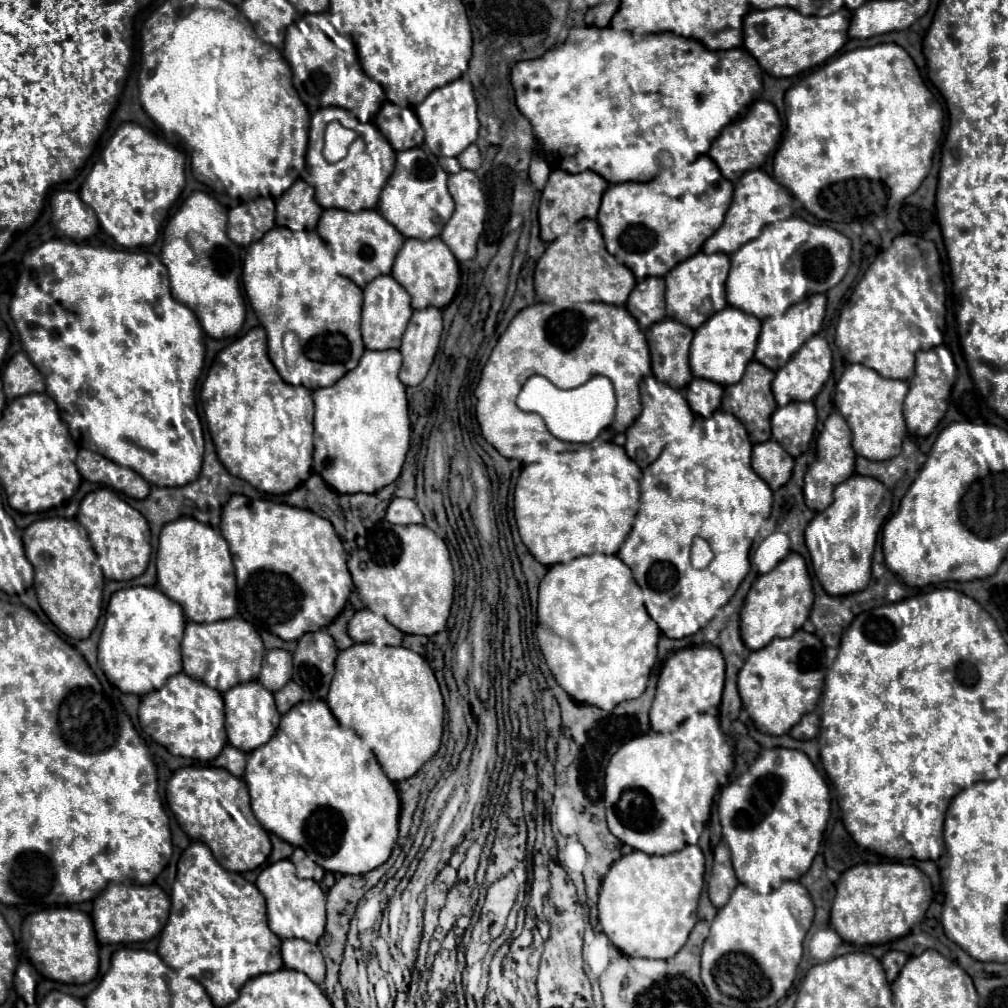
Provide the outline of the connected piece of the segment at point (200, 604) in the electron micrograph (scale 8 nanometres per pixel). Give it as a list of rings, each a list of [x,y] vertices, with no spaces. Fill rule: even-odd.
[[[193,517],[175,519],[161,529],[157,549],[157,587],[161,587],[171,601],[183,605],[183,613],[189,621],[211,623],[231,619],[237,613],[235,567],[229,545],[219,531]]]

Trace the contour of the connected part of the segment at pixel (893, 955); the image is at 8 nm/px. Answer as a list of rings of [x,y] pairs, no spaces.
[[[889,951],[889,953],[883,955],[881,965],[883,965],[885,973],[887,973],[887,981],[889,981],[889,983],[895,981],[895,977],[899,975],[901,967],[905,965],[905,961],[907,961],[907,955],[901,953],[901,951]]]

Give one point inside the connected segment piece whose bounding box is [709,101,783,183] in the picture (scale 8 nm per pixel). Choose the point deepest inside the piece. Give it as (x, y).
(744, 145)

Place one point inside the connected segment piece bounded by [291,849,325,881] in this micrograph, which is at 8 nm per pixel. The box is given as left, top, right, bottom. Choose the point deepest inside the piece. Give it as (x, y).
(305, 867)

